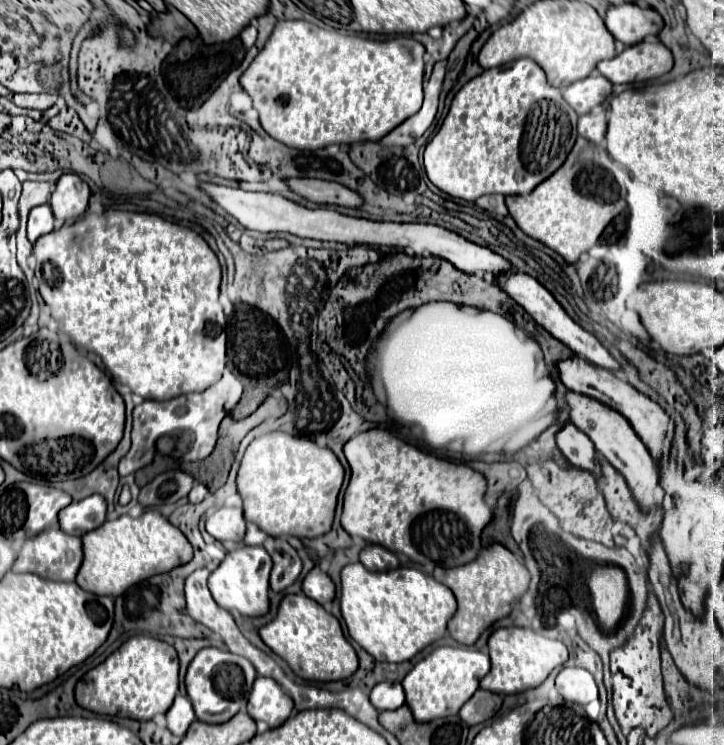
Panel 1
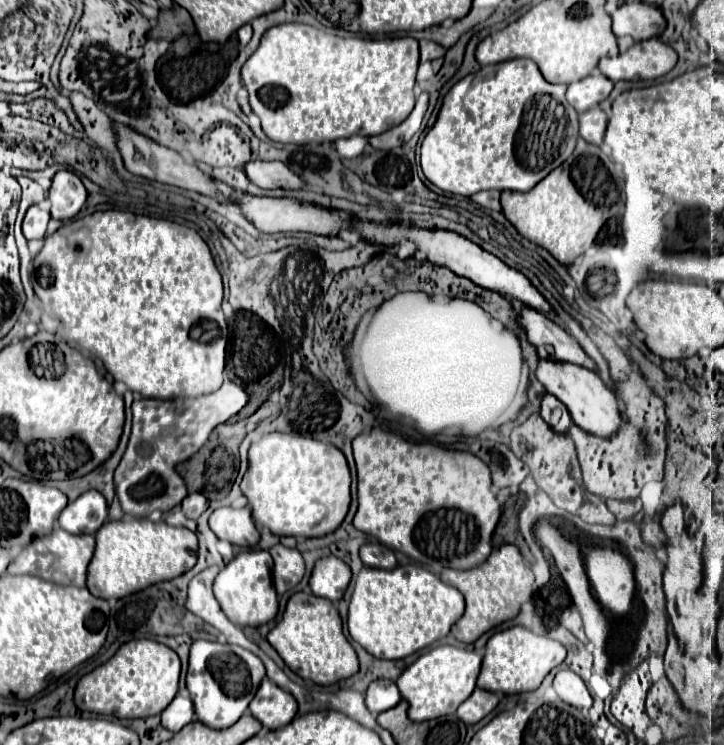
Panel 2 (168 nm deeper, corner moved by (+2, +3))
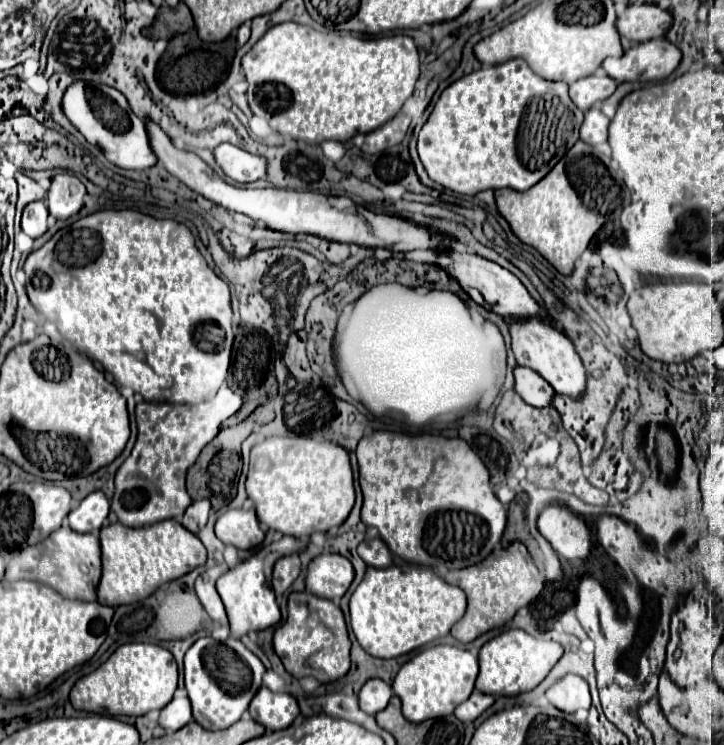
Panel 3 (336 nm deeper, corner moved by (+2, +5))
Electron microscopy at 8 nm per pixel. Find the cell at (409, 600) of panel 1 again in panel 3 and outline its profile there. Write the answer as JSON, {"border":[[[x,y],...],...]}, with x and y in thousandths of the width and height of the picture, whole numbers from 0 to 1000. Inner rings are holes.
{"border":[[[557,756],[557,758],[540,758],[535,764],[507,761],[501,780],[493,785],[493,791],[485,799],[485,844],[496,860],[496,866],[515,882],[551,882],[570,871],[584,868],[587,863],[595,863],[606,855],[615,855],[620,844],[640,828],[642,823],[642,796],[634,788],[626,788],[615,783],[606,772],[601,772],[593,761]]]}

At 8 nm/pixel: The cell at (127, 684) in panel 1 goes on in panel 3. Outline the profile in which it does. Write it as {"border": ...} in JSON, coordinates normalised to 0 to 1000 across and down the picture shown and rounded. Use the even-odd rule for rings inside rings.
{"border":[[[173,863],[167,866],[137,898],[128,903],[112,909],[104,922],[98,925],[98,946],[109,954],[123,954],[123,957],[140,957],[140,960],[200,960],[203,954],[211,952],[225,952],[236,938],[244,925],[244,890],[239,877],[231,871],[211,866],[211,863]]]}

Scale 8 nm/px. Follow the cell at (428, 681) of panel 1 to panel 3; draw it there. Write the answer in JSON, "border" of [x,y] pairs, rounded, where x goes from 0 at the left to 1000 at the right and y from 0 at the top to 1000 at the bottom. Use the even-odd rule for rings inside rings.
{"border":[[[601,866],[584,871],[579,879],[573,879],[551,898],[543,914],[543,928],[548,936],[554,936],[559,965],[579,970],[598,962],[623,960],[628,949],[651,933],[659,903],[659,882],[651,879],[645,871],[626,866]]]}

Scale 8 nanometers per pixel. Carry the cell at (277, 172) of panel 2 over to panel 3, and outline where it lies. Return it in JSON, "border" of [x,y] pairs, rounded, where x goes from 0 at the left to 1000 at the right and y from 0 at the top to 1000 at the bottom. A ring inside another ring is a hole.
{"border":[[[305,192],[297,200],[297,213],[311,230],[311,235],[325,240],[327,246],[349,246],[355,240],[369,238],[372,219],[366,211],[341,205],[319,192]]]}

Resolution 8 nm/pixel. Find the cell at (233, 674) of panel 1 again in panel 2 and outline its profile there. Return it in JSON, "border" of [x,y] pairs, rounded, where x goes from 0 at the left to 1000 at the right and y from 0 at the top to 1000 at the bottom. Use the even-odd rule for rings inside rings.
{"border":[[[272,858],[264,866],[258,925],[269,949],[269,962],[291,979],[314,979],[330,968],[352,936],[366,895],[355,879],[330,866],[305,866],[300,860]]]}

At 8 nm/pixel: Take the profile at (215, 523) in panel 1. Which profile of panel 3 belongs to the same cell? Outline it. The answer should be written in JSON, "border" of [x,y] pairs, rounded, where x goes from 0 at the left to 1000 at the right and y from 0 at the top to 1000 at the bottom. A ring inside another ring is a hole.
{"border":[[[314,683],[297,702],[297,718],[327,737],[358,734],[366,721],[349,683]]]}

